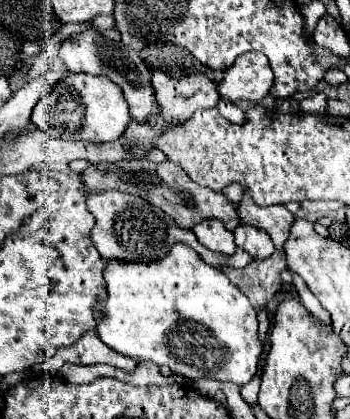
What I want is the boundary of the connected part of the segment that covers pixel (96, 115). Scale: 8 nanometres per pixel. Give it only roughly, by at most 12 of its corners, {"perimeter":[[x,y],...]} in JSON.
{"perimeter":[[69,73],[33,107],[49,137],[105,143],[131,121],[121,87]]}

